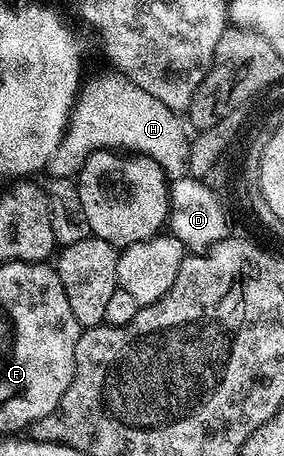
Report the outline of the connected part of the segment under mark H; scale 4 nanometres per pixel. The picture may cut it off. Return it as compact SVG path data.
M111 73L112 75L100 75L92 80L90 80L85 86L84 84L81 86L79 93L73 103L73 108L69 114L69 118L67 120L67 126L64 133L64 137L59 143L58 149L55 151L54 155L49 159L47 167L77 167L80 171L81 165L87 161L89 156L91 156L96 151L102 150L115 150L115 151L123 151L126 153L133 153L143 158L149 158L153 163L156 163L161 170L165 169L165 167L184 167L184 160L186 159L186 137L184 137L181 133L179 124L164 107L156 97L150 96L148 93L142 95L142 93L138 93L138 88L133 85L127 78L119 73Z

